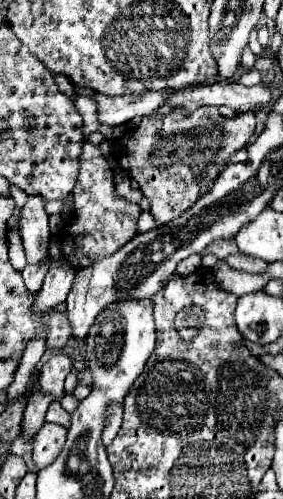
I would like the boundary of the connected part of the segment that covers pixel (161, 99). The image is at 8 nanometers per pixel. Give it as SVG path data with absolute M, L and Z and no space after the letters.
M145 90L141 94L113 98L97 94L95 100L99 104L99 120L107 126L119 126L135 116L153 114L155 110L165 106L165 98L169 98L169 94L173 94L173 90Z

